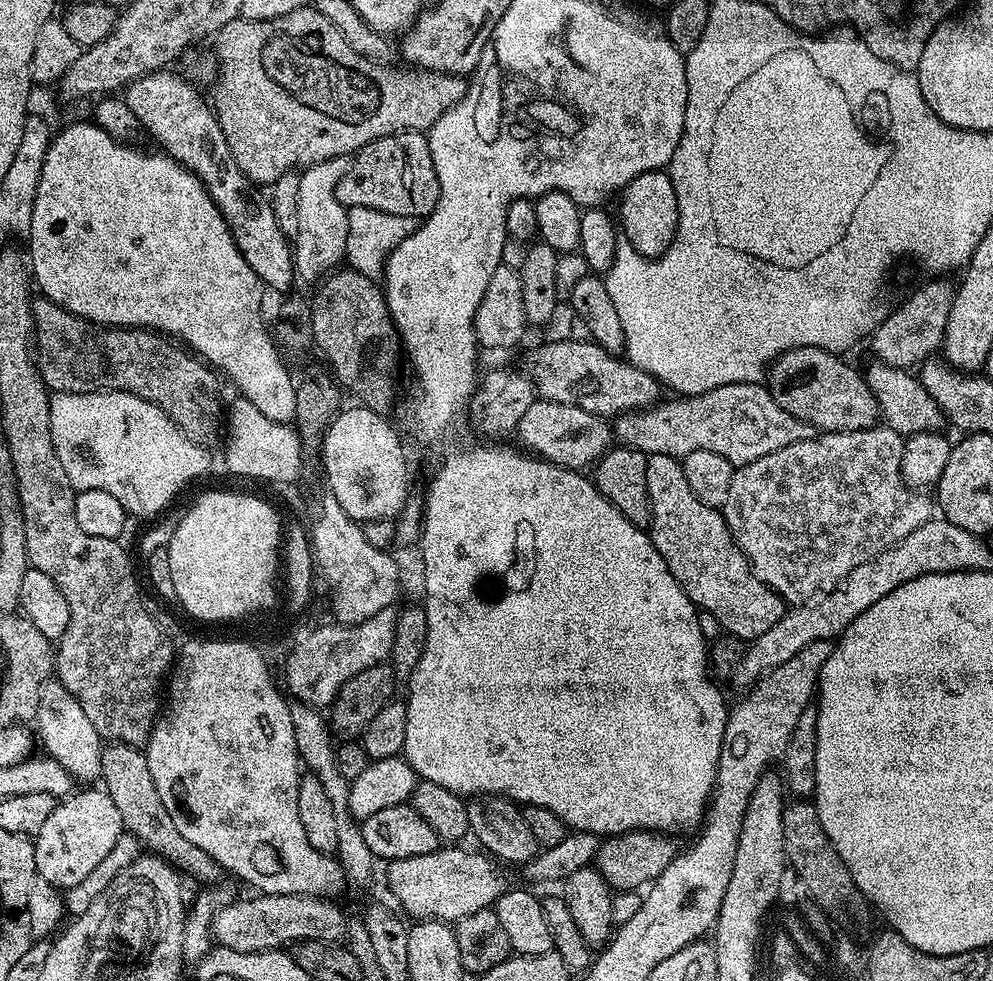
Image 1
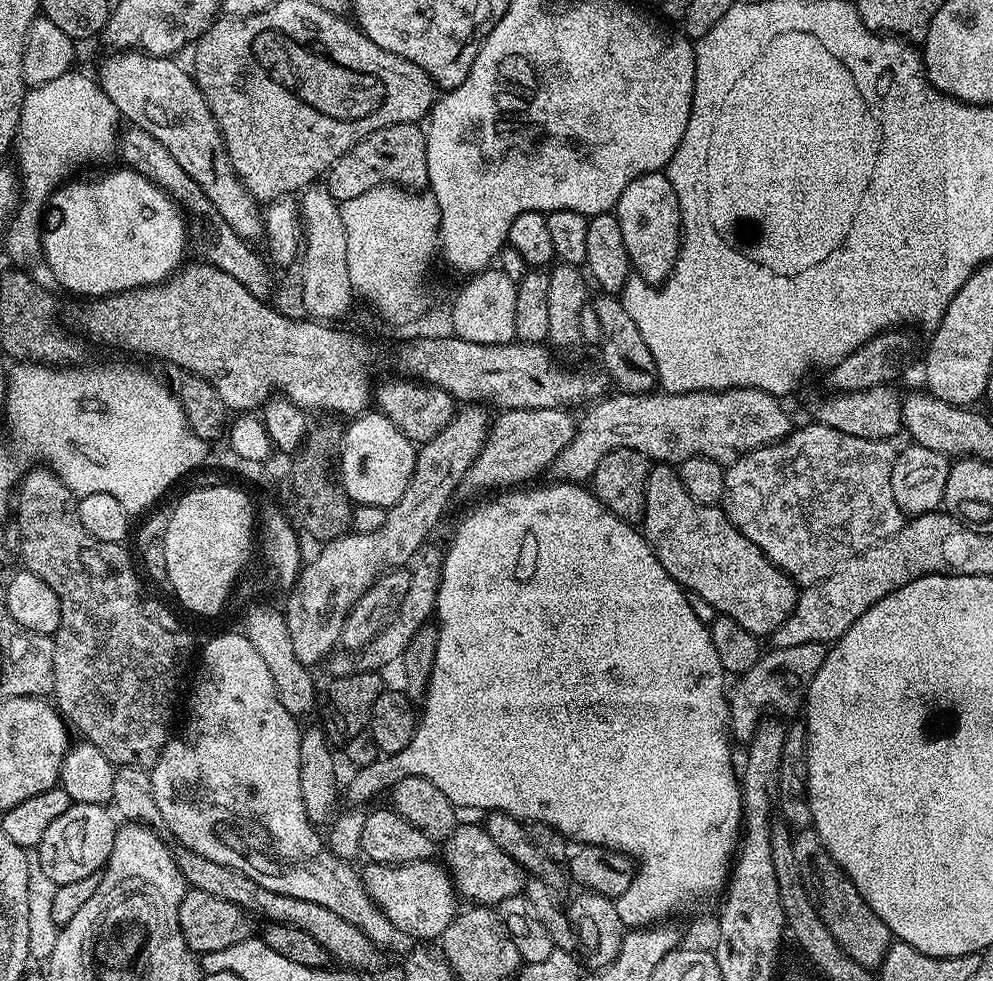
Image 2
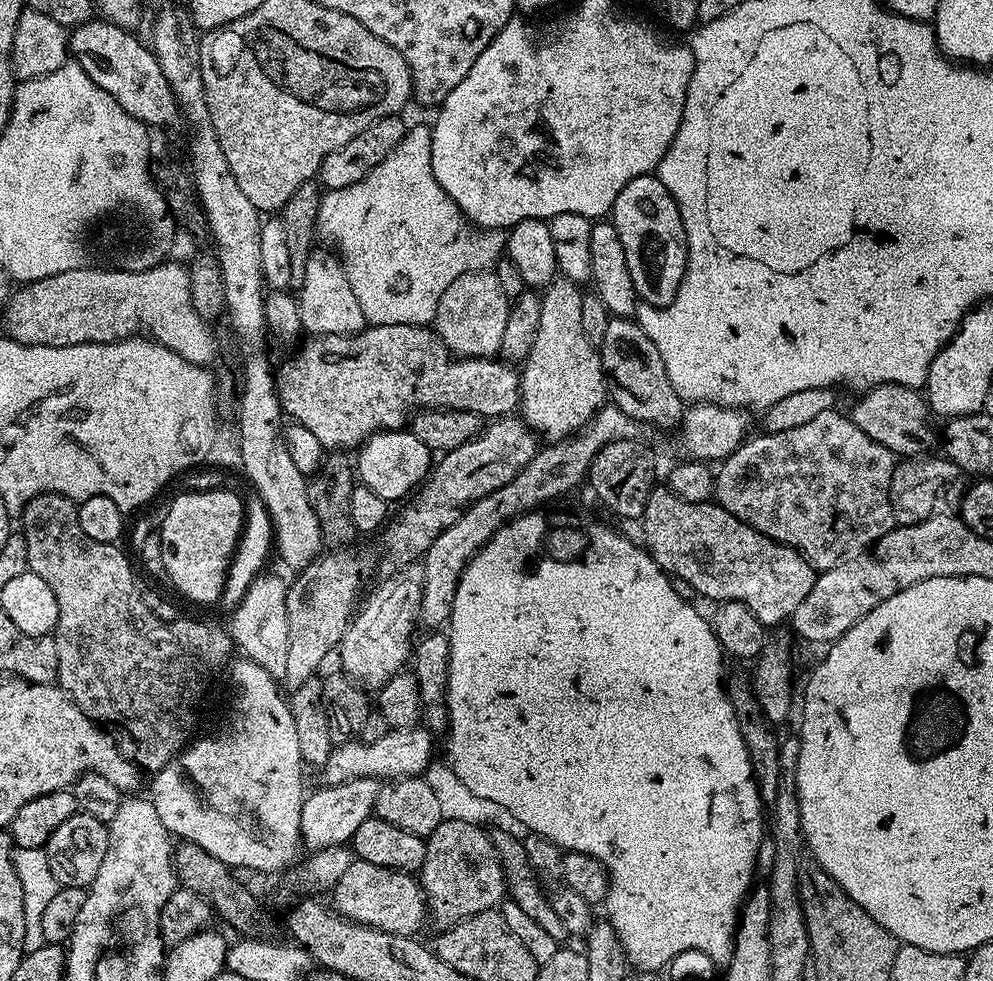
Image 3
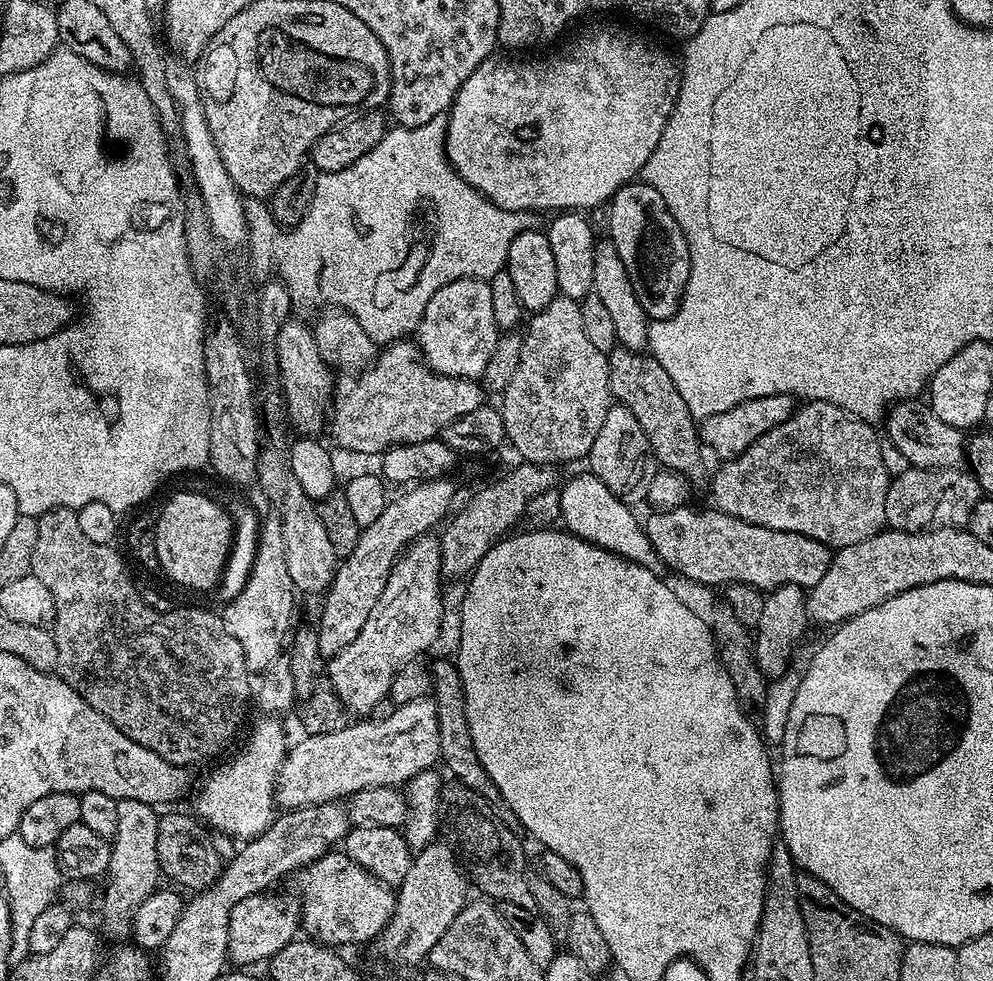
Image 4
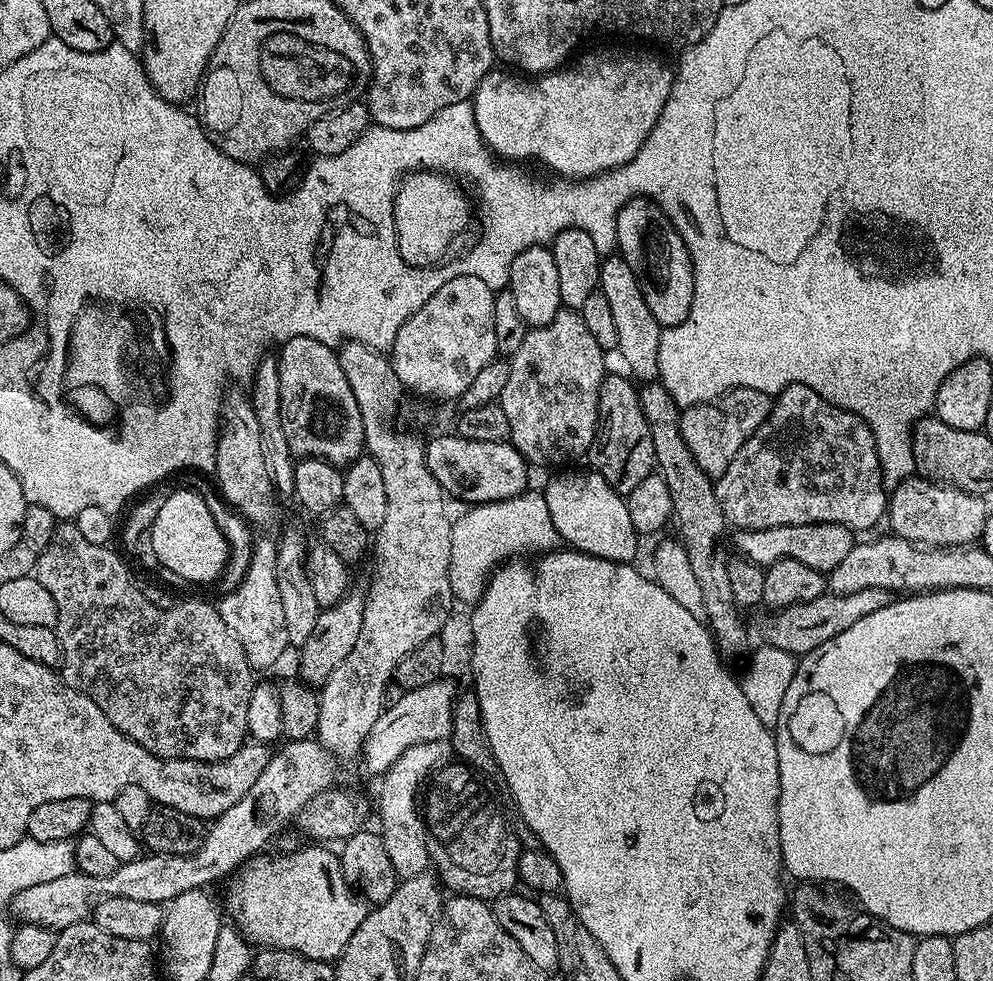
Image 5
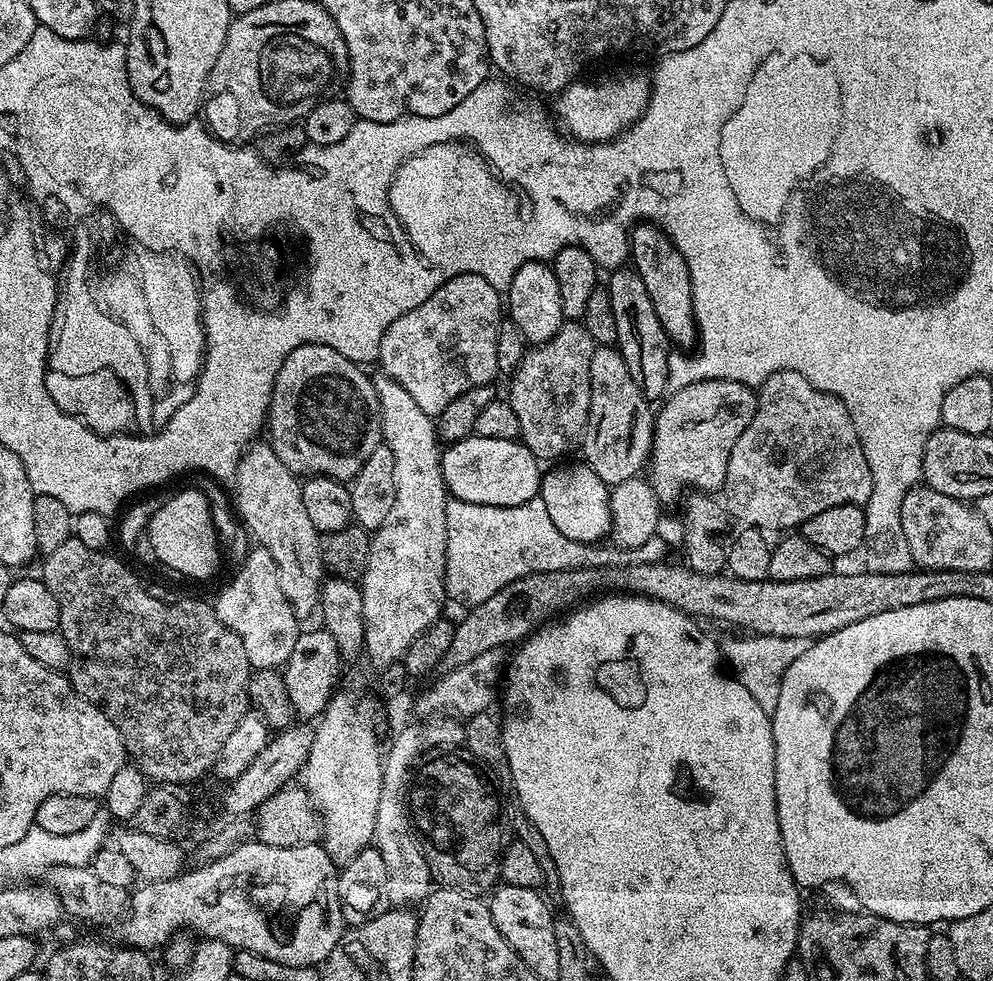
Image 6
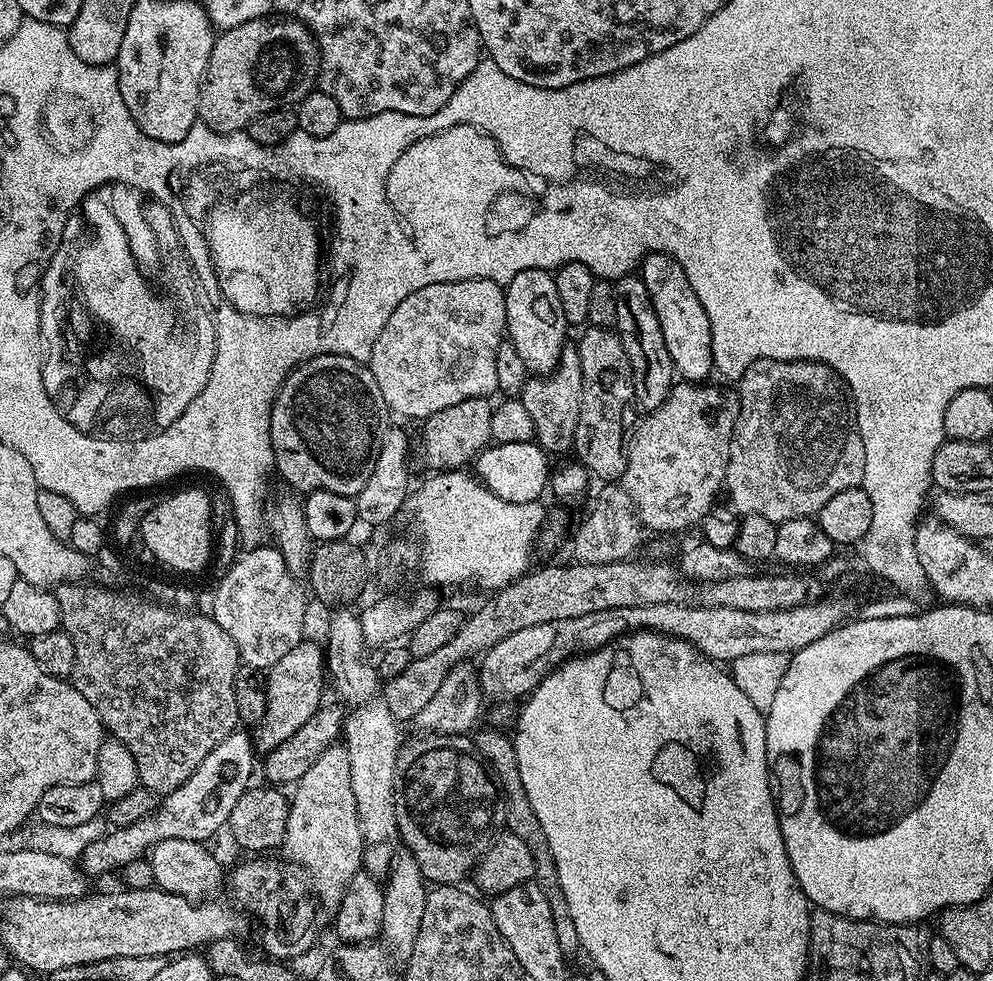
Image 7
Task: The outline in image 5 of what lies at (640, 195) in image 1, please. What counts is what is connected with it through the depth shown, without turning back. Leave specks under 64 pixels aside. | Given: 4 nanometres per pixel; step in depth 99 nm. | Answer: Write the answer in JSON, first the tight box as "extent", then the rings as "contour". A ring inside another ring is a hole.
{"extent":[616,196,694,329],"contour":[[[635,196],[622,206],[622,210],[618,210],[616,247],[626,266],[634,270],[642,298],[646,298],[646,306],[650,306],[650,314],[654,314],[661,329],[687,322],[690,302],[694,302],[692,259],[678,230],[666,218],[664,211],[647,196]]]}

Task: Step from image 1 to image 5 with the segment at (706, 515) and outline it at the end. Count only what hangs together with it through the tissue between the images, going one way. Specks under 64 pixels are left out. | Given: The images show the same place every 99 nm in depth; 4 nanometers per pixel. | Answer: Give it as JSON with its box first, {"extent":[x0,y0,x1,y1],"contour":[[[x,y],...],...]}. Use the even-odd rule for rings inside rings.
{"extent":[735,522,858,574],"contour":[[[818,522],[817,524],[799,524],[798,526],[774,526],[773,528],[750,528],[735,533],[736,548],[739,555],[751,564],[767,566],[782,558],[794,558],[814,570],[830,574],[846,554],[858,542],[853,529],[846,524]]]}

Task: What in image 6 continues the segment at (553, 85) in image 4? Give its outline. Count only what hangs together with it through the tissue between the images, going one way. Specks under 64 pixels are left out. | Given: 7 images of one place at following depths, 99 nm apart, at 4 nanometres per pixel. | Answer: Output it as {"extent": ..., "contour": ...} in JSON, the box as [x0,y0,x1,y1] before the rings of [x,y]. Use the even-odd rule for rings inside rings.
{"extent":[555,72,652,142],"contour":[[[632,72],[617,80],[577,79],[559,93],[555,119],[559,127],[577,142],[599,142],[612,140],[632,127],[632,123],[644,112],[648,95],[652,92],[652,81],[647,75]]]}

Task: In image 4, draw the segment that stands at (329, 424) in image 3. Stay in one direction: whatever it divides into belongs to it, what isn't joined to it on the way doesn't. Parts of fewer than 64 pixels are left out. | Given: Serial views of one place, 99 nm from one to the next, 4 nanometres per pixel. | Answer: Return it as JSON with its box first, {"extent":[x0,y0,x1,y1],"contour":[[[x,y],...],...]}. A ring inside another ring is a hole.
{"extent":[330,338,486,457],"contour":[[[408,338],[381,347],[369,367],[341,376],[330,400],[331,443],[364,456],[379,457],[399,444],[435,440],[454,418],[478,410],[486,400],[485,389],[476,380],[438,375]]]}

